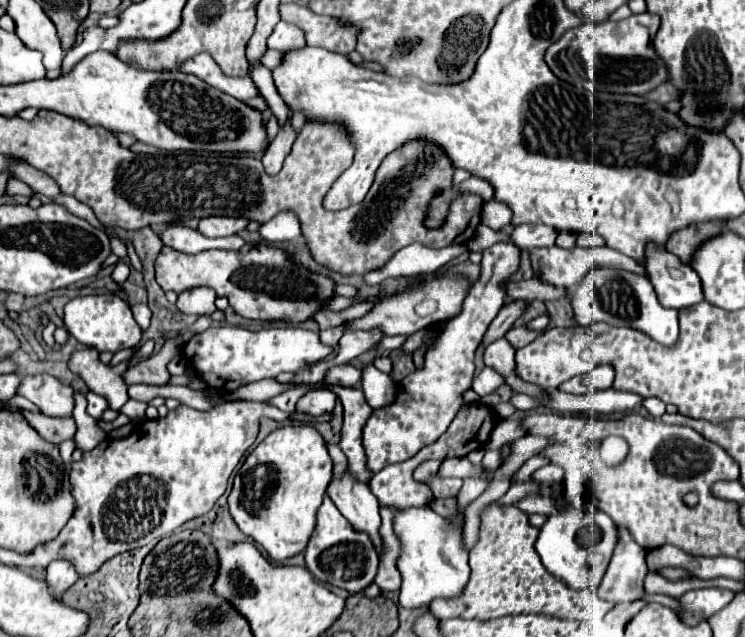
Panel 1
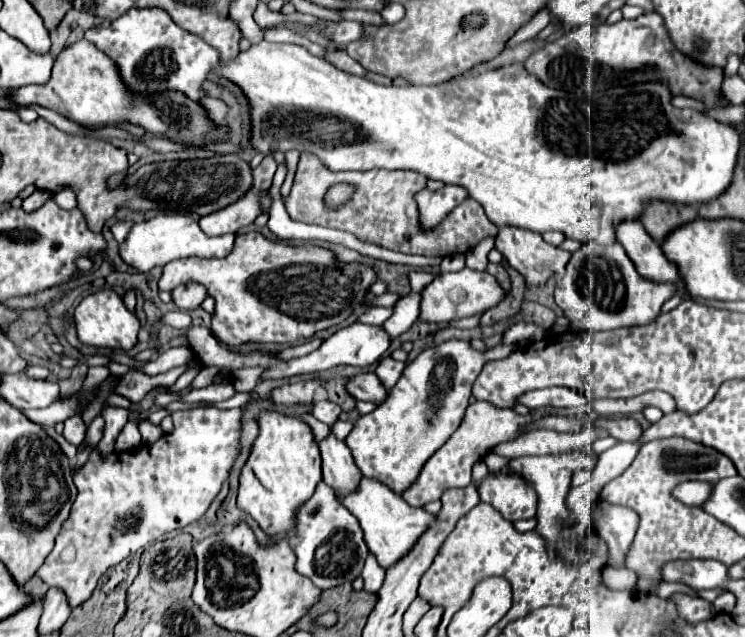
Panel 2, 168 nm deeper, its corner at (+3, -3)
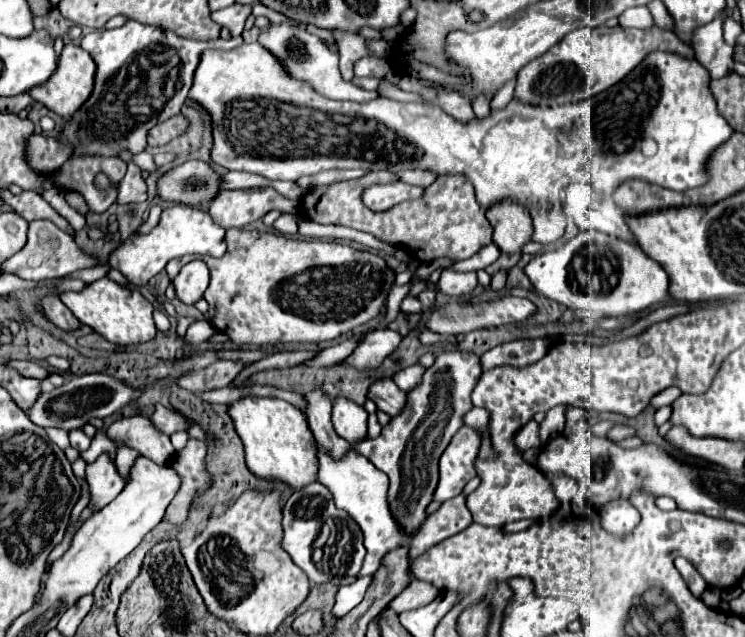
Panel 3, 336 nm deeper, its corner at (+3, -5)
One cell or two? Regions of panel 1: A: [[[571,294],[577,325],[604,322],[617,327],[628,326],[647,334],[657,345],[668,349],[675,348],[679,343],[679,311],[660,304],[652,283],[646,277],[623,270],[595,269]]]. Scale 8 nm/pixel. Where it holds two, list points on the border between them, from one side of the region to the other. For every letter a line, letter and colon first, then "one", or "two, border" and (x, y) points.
A: one

